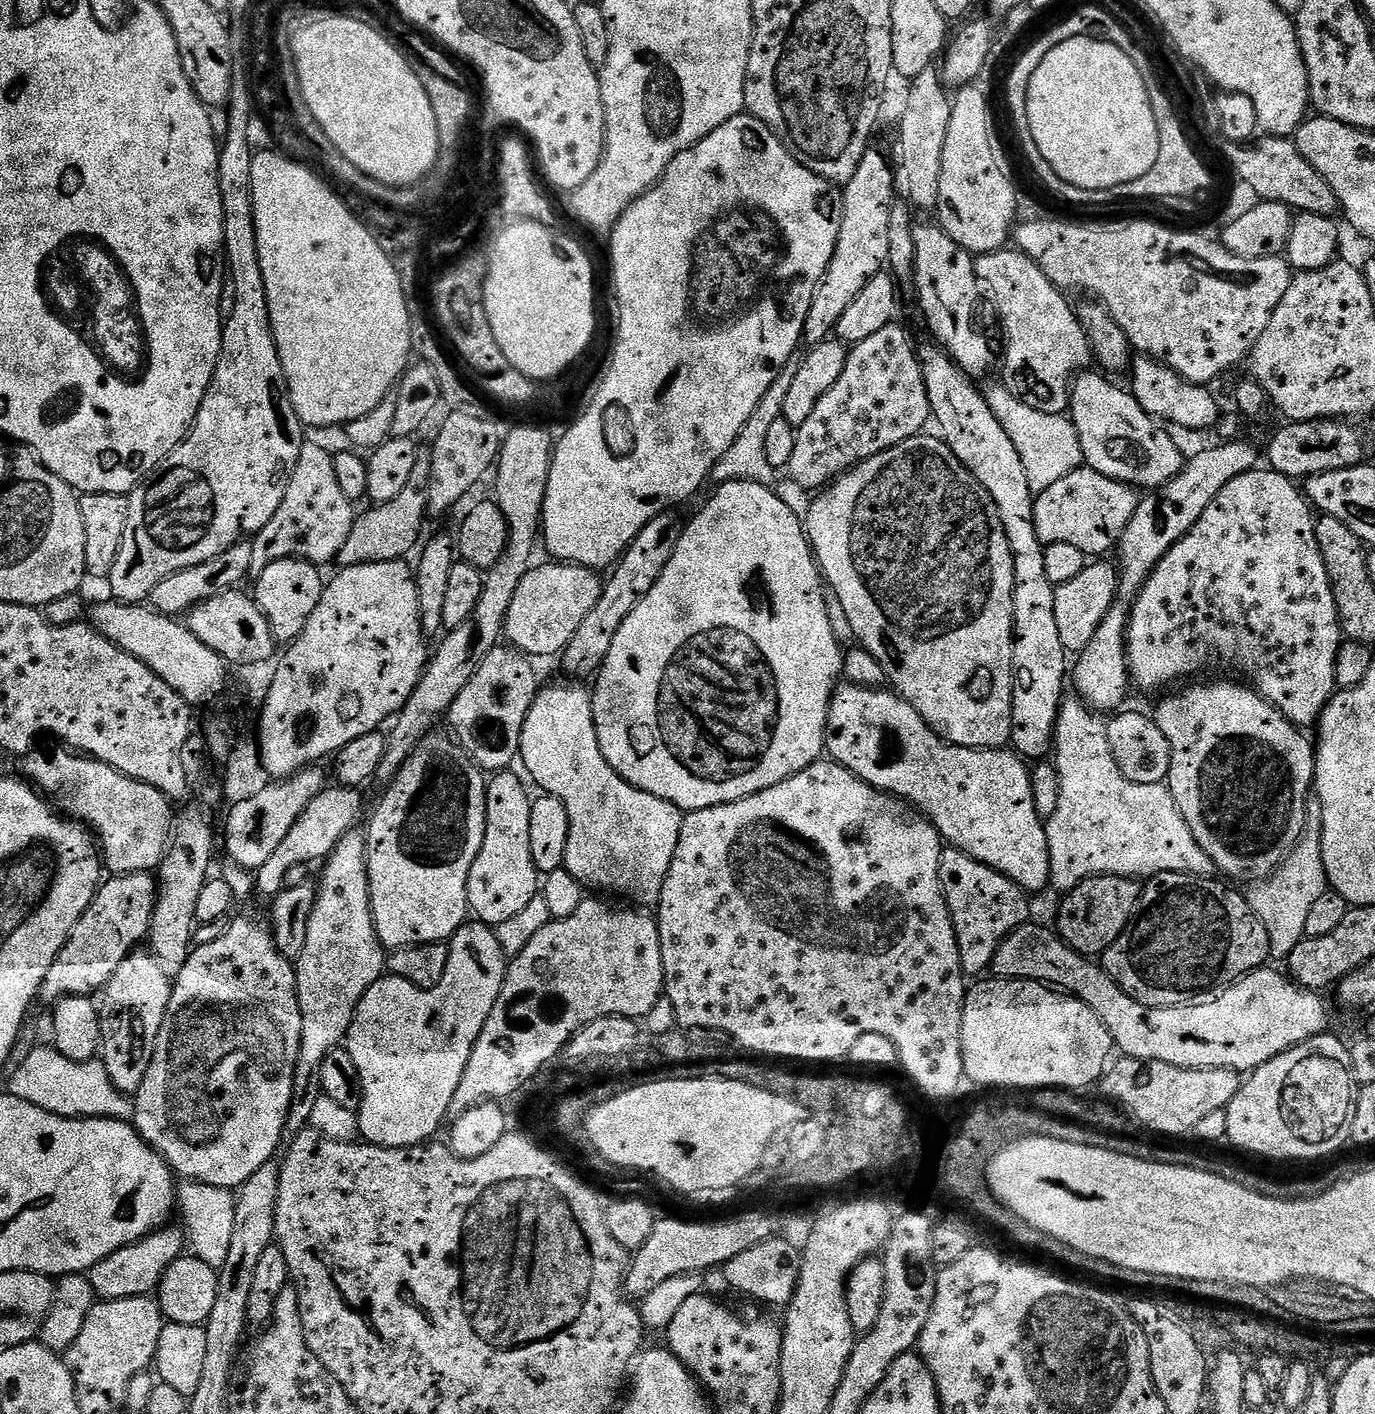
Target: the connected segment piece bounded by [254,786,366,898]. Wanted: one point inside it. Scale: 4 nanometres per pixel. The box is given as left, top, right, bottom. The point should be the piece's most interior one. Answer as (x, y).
(336, 811)

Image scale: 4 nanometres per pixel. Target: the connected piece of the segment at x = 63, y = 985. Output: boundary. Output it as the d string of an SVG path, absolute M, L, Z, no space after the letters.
M131 872L125 876L119 874L105 879L96 889L92 904L82 913L80 921L74 926L71 936L62 946L56 961L50 966L46 978L40 987L39 999L45 1000L48 1006L64 996L92 996L99 993L114 978L114 974L125 958L149 939L152 931L152 917L156 915L156 898L158 895L158 880L155 875L146 872Z

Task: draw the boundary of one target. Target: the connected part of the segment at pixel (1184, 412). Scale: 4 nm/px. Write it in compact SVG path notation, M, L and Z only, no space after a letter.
M1137 355L1133 359L1130 365L1131 376L1132 397L1138 402L1138 406L1142 406L1142 410L1146 410L1146 414L1157 421L1167 422L1169 425L1177 424L1178 427L1189 428L1192 432L1200 432L1203 428L1215 429L1222 415L1222 408L1216 405L1216 400L1208 393L1207 387L1182 379L1174 370L1159 364L1157 360L1151 360L1149 356Z

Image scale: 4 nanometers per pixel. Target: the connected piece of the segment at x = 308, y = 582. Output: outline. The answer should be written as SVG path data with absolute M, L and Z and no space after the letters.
M287 556L278 562L270 562L266 570L255 577L256 605L268 615L270 626L274 630L277 641L291 642L299 638L302 630L306 630L306 622L310 622L310 614L318 607L324 593L325 577L320 577L321 569L309 560L297 560L295 556Z

